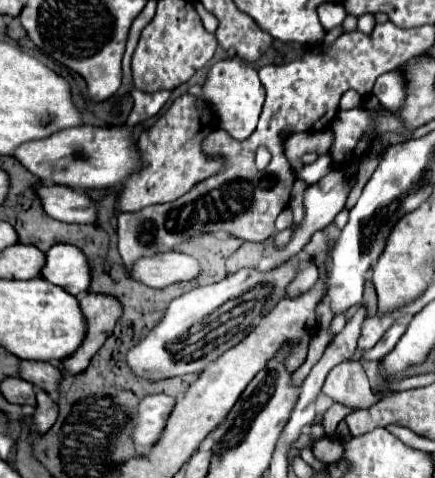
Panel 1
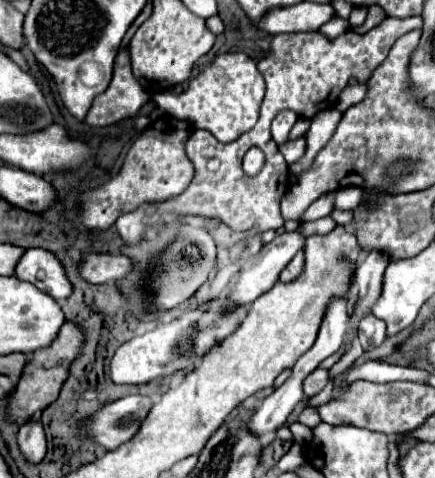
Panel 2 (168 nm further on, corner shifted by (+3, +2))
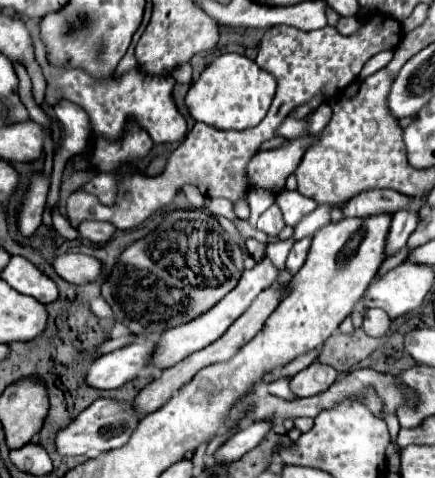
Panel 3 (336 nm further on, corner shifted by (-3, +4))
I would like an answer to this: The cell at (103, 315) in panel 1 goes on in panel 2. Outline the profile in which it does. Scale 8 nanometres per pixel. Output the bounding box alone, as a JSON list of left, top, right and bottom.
[8,321,84,421]

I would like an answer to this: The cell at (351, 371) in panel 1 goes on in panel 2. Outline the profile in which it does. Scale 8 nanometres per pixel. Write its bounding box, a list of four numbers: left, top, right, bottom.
[304,369,328,397]

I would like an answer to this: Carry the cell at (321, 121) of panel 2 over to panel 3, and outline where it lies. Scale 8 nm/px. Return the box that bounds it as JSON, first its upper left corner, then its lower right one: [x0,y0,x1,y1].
[246,135,312,193]

